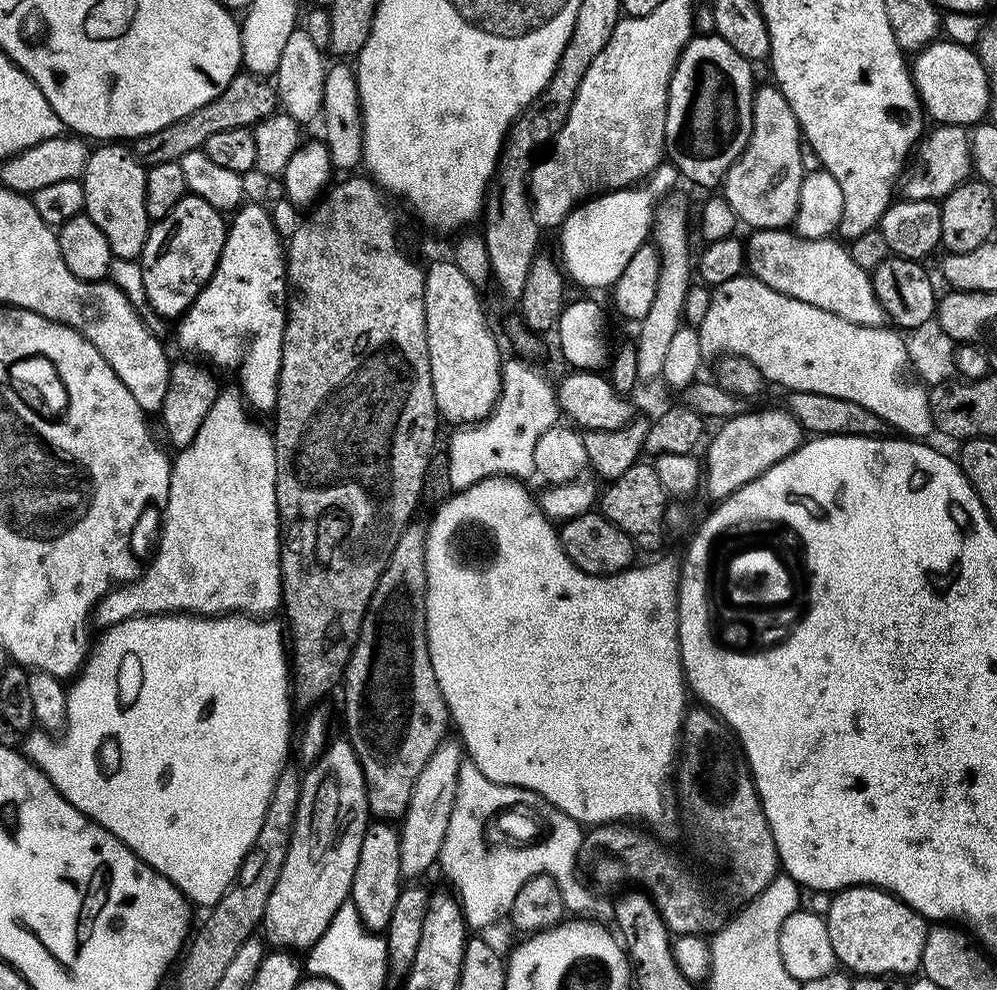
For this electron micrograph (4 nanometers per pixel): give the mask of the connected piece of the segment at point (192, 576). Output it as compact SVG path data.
M239 391L216 392L216 400L202 420L192 444L179 449L172 460L168 498L163 501L164 525L156 557L130 584L111 588L97 602L90 617L97 629L113 628L135 616L191 614L211 616L247 614L264 618L282 604L280 545L282 525L276 509L276 442L271 431L251 420Z

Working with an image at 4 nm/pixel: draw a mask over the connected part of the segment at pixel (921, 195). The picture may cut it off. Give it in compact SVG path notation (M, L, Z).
M959 124L937 125L921 139L905 169L900 192L912 201L942 200L955 186L971 177L972 150L969 131Z

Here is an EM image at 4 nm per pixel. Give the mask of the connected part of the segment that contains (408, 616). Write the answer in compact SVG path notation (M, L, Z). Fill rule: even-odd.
M413 522L402 530L402 536L394 546L394 554L390 554L390 562L386 562L386 570L374 590L372 603L368 605L362 622L360 637L356 639L342 677L344 724L348 727L346 739L352 743L354 754L362 766L368 811L384 822L403 817L410 802L410 790L414 790L414 782L418 782L422 766L450 732L448 704L434 674L433 649L428 647L426 570L430 567L430 560L426 536L427 527L423 523ZM412 720L424 720L420 724L420 740L416 737L416 724Z

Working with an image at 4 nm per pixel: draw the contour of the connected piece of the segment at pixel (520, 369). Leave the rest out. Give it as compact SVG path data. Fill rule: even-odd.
M520 358L515 359L510 361L507 359L501 365L503 376L499 400L487 419L481 420L476 425L462 426L453 431L455 433L448 442L448 480L451 489L455 491L464 490L490 476L513 477L518 480L526 480L528 476L533 477L536 471L533 458L534 446L546 430L559 423L560 411L553 385L548 384L538 369L528 365L531 363Z

